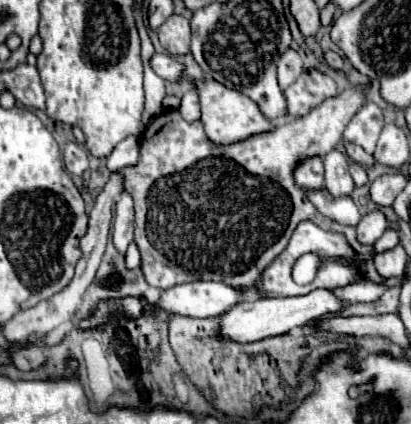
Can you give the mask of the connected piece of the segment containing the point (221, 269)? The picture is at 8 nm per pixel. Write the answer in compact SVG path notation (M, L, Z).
M348 88L332 100L316 106L308 116L300 120L286 120L278 124L272 132L252 136L240 144L218 146L208 140L202 120L188 122L178 110L166 110L144 130L140 142L140 160L134 166L116 170L124 176L124 190L134 200L136 210L136 244L142 254L142 272L150 286L170 288L182 282L194 280L216 280L224 282L242 292L260 288L264 270L272 260L286 248L294 228L310 220L326 232L344 234L348 244L356 252L372 254L372 246L362 246L356 240L356 230L352 226L336 224L328 220L312 206L302 188L294 182L294 170L300 162L314 156L324 156L342 140L342 132L350 118L364 104L366 88Z

